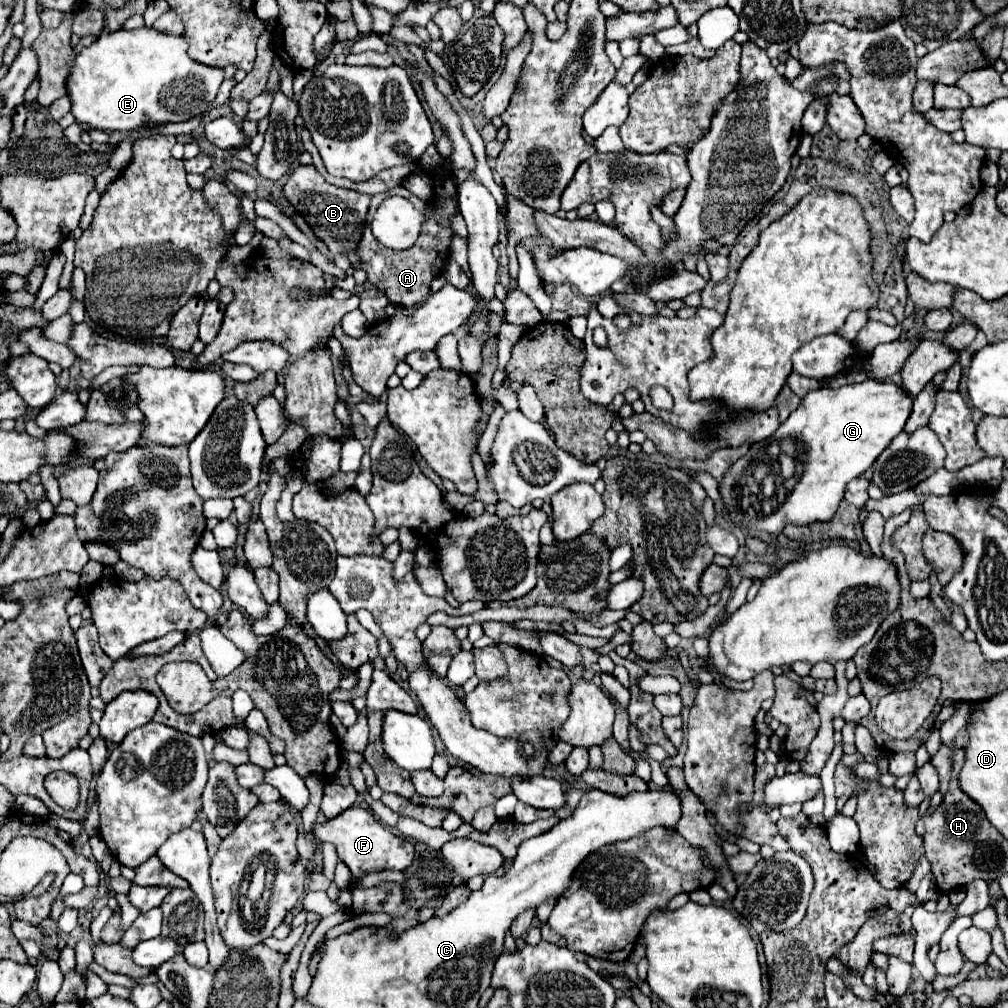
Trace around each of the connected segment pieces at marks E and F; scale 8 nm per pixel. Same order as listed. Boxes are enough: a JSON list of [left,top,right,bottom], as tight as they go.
[[66,27,222,131],[310,807,414,875]]

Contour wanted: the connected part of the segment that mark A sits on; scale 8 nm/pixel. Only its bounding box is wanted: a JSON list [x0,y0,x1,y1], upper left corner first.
[356,187,452,307]

